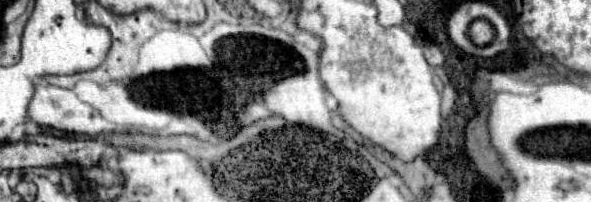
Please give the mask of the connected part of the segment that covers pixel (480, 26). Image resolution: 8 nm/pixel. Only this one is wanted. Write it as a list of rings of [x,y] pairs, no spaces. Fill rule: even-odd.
[[[476,19],[471,26],[469,26],[469,38],[477,44],[489,44],[495,37],[495,30],[492,25],[483,19]]]

